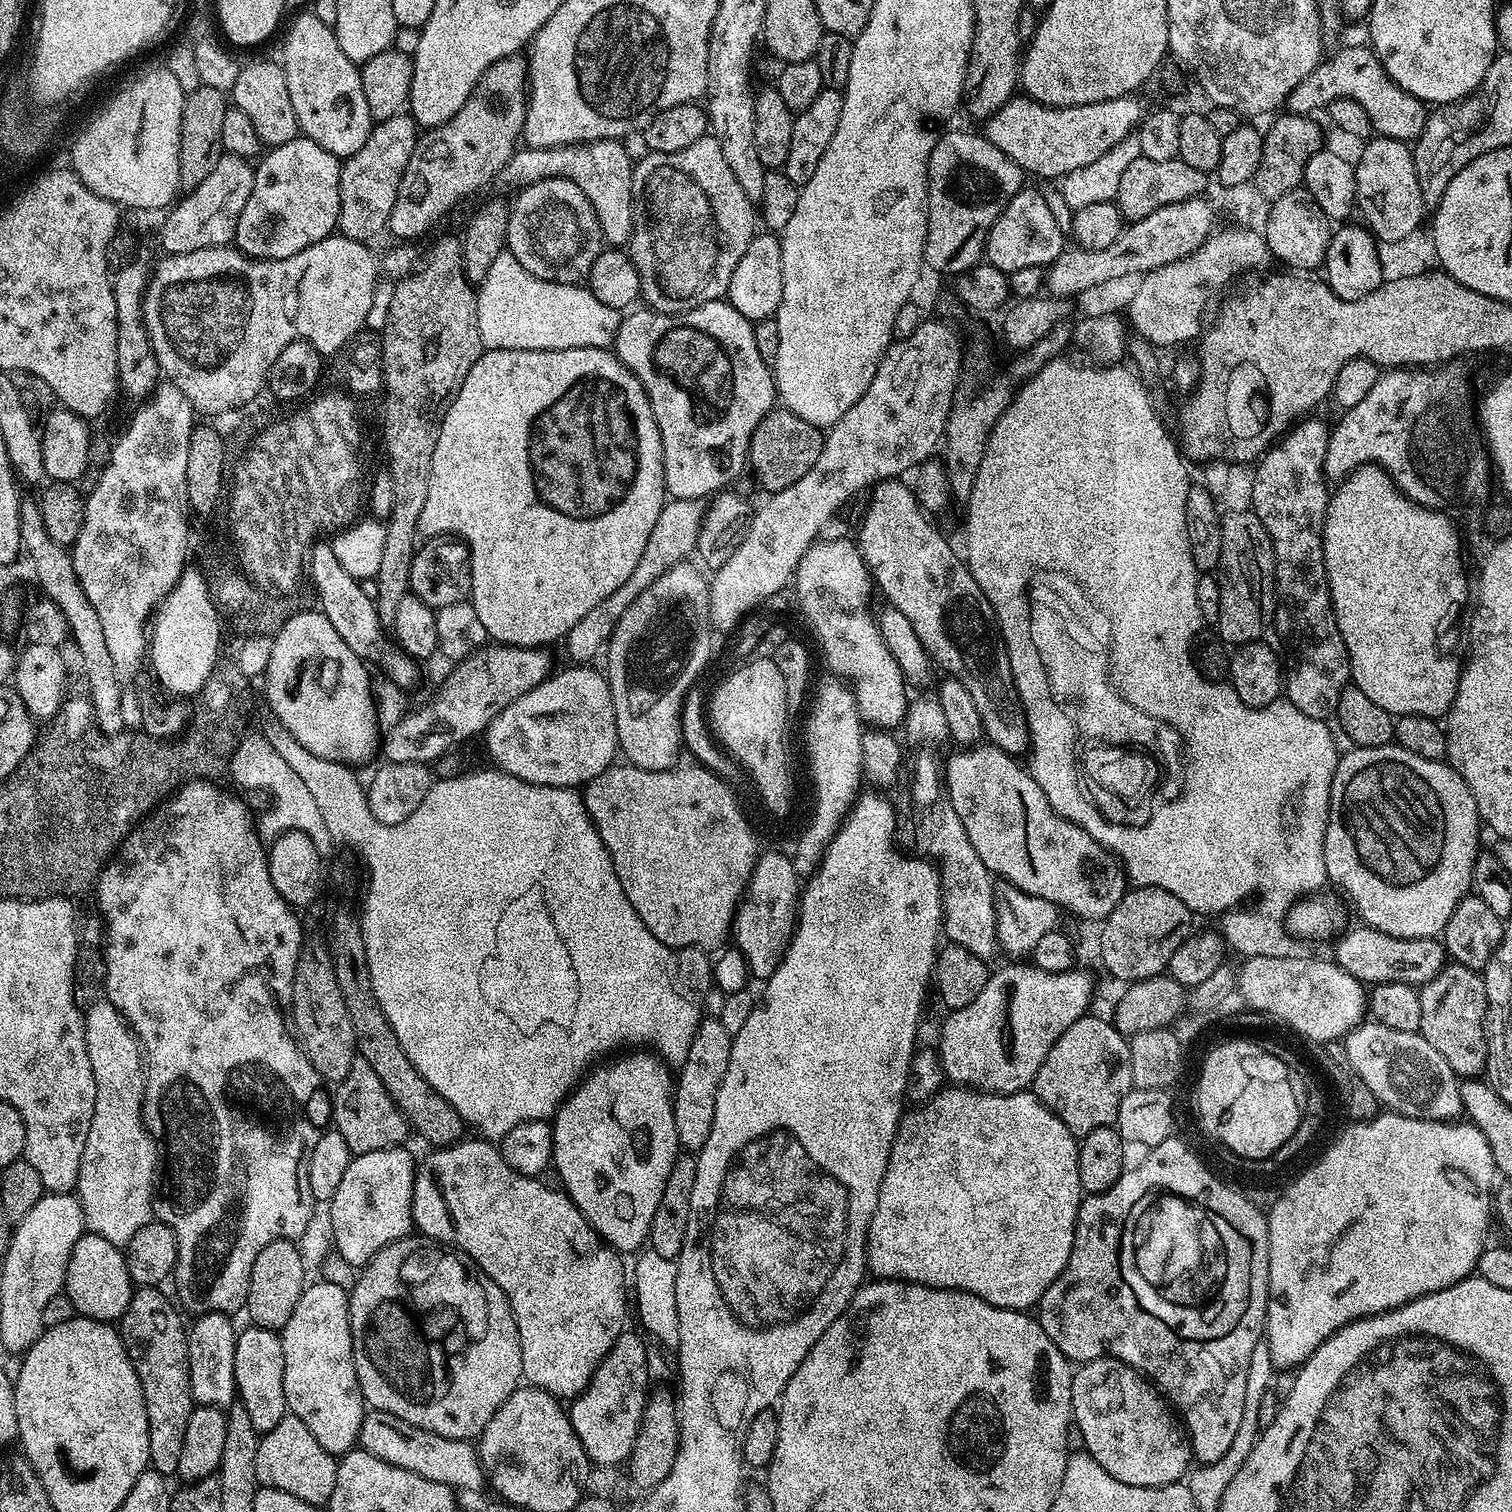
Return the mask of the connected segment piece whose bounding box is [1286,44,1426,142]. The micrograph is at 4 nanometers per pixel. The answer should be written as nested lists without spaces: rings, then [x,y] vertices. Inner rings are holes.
[[[1356,44],[1353,48],[1343,48],[1331,53],[1333,56],[1329,64],[1324,62],[1319,65],[1318,75],[1313,74],[1303,78],[1302,82],[1298,82],[1290,90],[1286,99],[1287,111],[1294,116],[1307,117],[1311,108],[1323,109],[1329,102],[1345,96],[1358,102],[1358,106],[1366,110],[1372,123],[1373,133],[1381,137],[1412,142],[1420,131],[1424,132],[1426,128],[1425,105],[1406,90],[1402,90],[1388,77],[1386,70],[1380,65],[1380,59],[1376,57],[1371,47],[1364,45],[1363,48],[1362,45]]]

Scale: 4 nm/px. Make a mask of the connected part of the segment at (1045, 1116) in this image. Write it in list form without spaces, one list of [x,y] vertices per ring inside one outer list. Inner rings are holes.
[[[963,1086],[941,1087],[935,1096],[905,1111],[896,1125],[896,1140],[892,1143],[886,1174],[882,1178],[878,1202],[868,1227],[867,1271],[882,1280],[904,1280],[908,1284],[925,1284],[927,1288],[953,1288],[959,1292],[969,1292],[999,1308],[1028,1310],[1031,1304],[1032,1307],[1039,1305],[1050,1282],[1062,1274],[1074,1246],[1076,1215],[1082,1199],[1078,1174],[1079,1153],[1077,1137],[1031,1090],[1003,1093],[982,1092]]]

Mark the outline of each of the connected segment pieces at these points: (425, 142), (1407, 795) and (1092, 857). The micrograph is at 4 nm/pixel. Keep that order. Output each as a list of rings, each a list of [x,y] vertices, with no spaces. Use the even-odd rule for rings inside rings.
[[[517,54],[514,56],[507,56],[506,59],[500,60],[496,64],[492,64],[488,68],[486,74],[480,79],[480,84],[472,92],[470,98],[466,102],[466,106],[458,112],[458,114],[450,122],[446,122],[441,128],[434,128],[425,131],[423,135],[417,139],[414,146],[414,154],[410,158],[410,162],[406,166],[406,170],[402,174],[402,182],[398,186],[398,198],[394,202],[394,210],[390,210],[390,218],[388,219],[387,231],[393,232],[397,236],[397,241],[400,242],[412,242],[415,236],[420,236],[423,232],[428,232],[452,207],[455,206],[459,200],[467,198],[471,192],[479,190],[483,184],[488,184],[492,180],[492,175],[503,173],[504,168],[508,165],[508,159],[512,156],[513,152],[517,151],[518,141],[521,139],[524,130],[524,110],[526,107],[526,89],[528,87],[528,61],[523,55]]]
[[[1393,742],[1377,748],[1358,748],[1341,755],[1336,761],[1336,773],[1332,779],[1330,790],[1330,806],[1328,807],[1328,825],[1324,839],[1324,857],[1326,858],[1326,874],[1329,881],[1337,884],[1352,899],[1356,912],[1363,923],[1374,930],[1382,930],[1382,934],[1390,934],[1394,938],[1426,938],[1439,937],[1444,931],[1454,906],[1461,898],[1469,895],[1472,888],[1472,871],[1477,852],[1481,851],[1480,828],[1482,821],[1480,811],[1474,802],[1474,794],[1470,794],[1470,786],[1466,786],[1463,778],[1452,769],[1452,765],[1444,760],[1418,758],[1418,754],[1410,754],[1410,750],[1401,748]]]
[[[981,742],[961,747],[943,765],[942,780],[946,785],[947,803],[962,818],[962,826],[966,826],[966,838],[970,838],[970,846],[978,850],[978,858],[992,873],[993,877],[1013,884],[1031,896],[1046,898],[1051,904],[1073,912],[1084,920],[1103,921],[1118,906],[1130,881],[1124,875],[1124,866],[1108,851],[1104,845],[1093,838],[1087,828],[1075,819],[1061,816],[1054,811],[1046,794],[1042,794],[1042,786],[1034,782],[1027,767],[1020,764],[1015,755],[1004,752],[991,742]]]

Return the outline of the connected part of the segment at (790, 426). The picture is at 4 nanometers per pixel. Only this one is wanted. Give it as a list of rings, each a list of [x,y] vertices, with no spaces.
[[[783,406],[773,407],[758,422],[758,426],[752,435],[752,441],[748,447],[747,463],[750,472],[756,475],[756,480],[765,488],[765,493],[771,494],[778,490],[786,490],[786,486],[794,486],[802,474],[818,462],[818,454],[822,454],[825,433],[815,428],[810,422],[795,416],[789,408]]]

